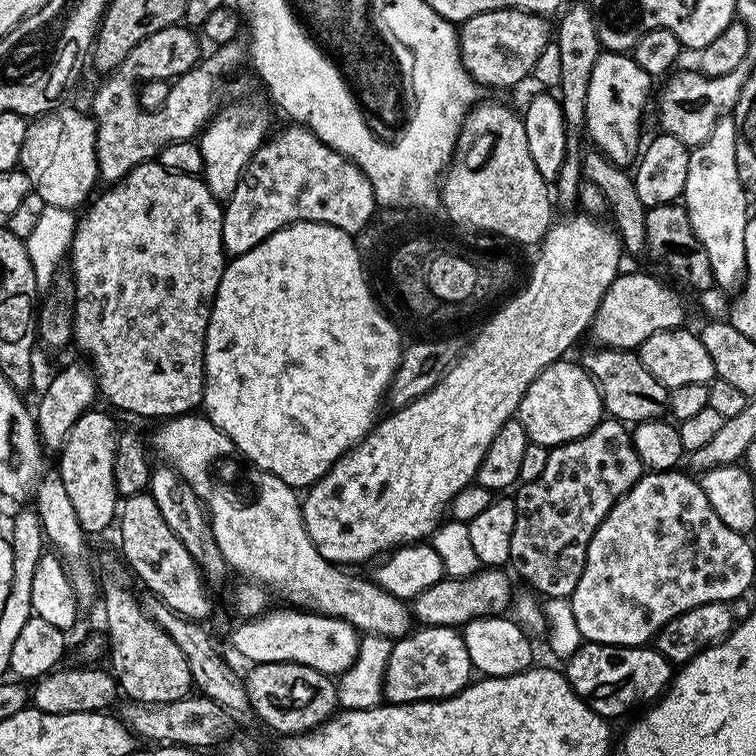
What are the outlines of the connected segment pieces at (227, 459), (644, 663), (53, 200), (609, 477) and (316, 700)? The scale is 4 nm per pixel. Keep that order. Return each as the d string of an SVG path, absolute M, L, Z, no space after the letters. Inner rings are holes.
M204 414L173 416L165 419L156 428L150 444L161 456L165 465L176 469L186 483L198 494L198 498L208 509L208 518L212 521L214 542L222 550L222 558L233 573L241 572L245 581L263 586L269 593L277 592L289 600L289 605L300 610L320 613L334 618L344 619L353 625L360 634L369 636L387 636L395 642L401 636L408 635L414 626L411 607L396 596L395 591L379 588L360 576L347 576L343 567L332 564L314 546L310 534L304 525L304 510L297 489L292 488L282 478L250 464L248 459L208 420Z
M581 643L580 649L566 661L566 675L576 696L605 718L620 716L635 704L651 705L668 691L674 665L654 646L614 646L613 644Z
M63 106L53 109L39 120L41 121L37 126L35 124L33 130L28 131L26 138L23 139L19 167L30 178L34 191L42 195L42 200L47 207L77 209L78 204L83 205L89 199L88 194L99 179L96 123L85 111L82 113L74 108L63 108Z
M611 418L601 420L590 434L551 449L546 470L534 482L520 484L520 493L514 496L516 517L508 555L511 571L516 571L541 597L571 597L582 578L590 538L594 538L608 511L645 472L632 445L631 431Z
M290 661L252 664L248 669L243 681L252 712L279 734L310 732L332 719L337 711L336 680L331 675Z

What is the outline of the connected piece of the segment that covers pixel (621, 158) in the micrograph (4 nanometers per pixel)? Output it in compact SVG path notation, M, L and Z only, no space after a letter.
M601 51L592 70L586 96L584 128L595 143L593 145L620 167L629 167L635 161L640 120L648 102L650 84L652 77L627 53Z

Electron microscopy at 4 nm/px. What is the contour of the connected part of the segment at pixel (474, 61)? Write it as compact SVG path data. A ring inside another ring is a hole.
M513 8L490 10L486 14L474 14L474 18L459 25L460 57L464 68L477 85L488 88L512 88L531 77L538 54L546 50L553 39L554 28L549 17Z

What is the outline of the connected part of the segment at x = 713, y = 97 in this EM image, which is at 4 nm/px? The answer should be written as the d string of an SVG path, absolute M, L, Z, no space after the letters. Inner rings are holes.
M741 66L730 70L730 74L711 78L696 70L679 72L667 77L668 85L660 92L660 124L667 135L678 138L678 142L691 150L710 138L710 130L714 130L721 116L735 109L736 99L740 97L740 91L748 77L748 68Z

